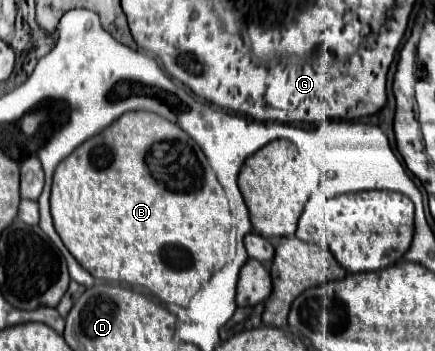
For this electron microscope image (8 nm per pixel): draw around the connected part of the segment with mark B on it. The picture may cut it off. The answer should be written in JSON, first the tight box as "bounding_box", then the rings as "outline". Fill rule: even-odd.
{"bounding_box":[52,112,230,306],"outline":[[[126,112],[64,158],[52,182],[54,228],[70,254],[94,278],[148,288],[166,304],[188,306],[198,288],[226,264],[230,210],[226,194],[200,146],[154,112]]]}

